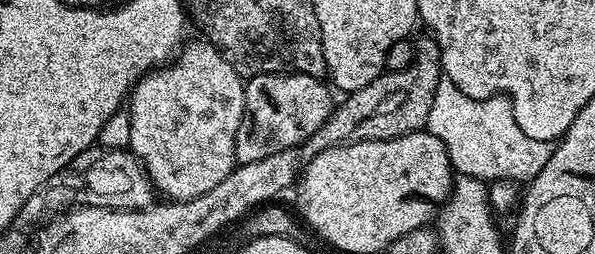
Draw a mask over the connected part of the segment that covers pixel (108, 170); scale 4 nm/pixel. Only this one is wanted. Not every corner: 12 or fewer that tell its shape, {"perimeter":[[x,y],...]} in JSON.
{"perimeter":[[97,144],[26,201],[25,217],[79,206],[143,210],[153,182],[129,149]]}

